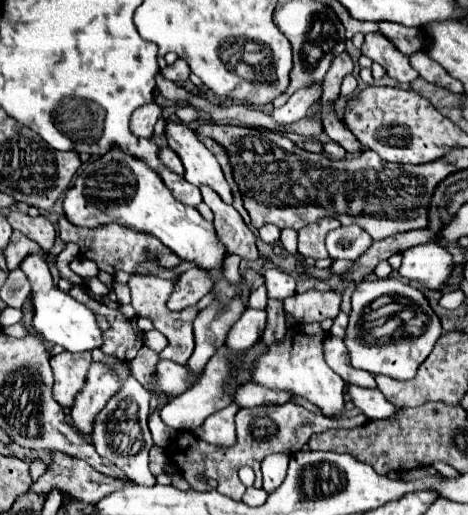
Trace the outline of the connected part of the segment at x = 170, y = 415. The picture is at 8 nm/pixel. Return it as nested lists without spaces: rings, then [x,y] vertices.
[[[222,346],[216,356],[212,356],[210,364],[206,366],[206,372],[202,374],[202,378],[190,388],[186,390],[184,394],[180,394],[178,398],[174,398],[172,402],[168,402],[166,406],[162,406],[160,410],[160,418],[176,428],[176,430],[188,430],[188,432],[194,432],[196,428],[200,428],[200,424],[216,410],[224,408],[226,406],[226,392],[224,392],[224,384],[226,380],[230,378],[230,362],[226,360],[226,356],[230,354],[230,348],[228,346]]]

